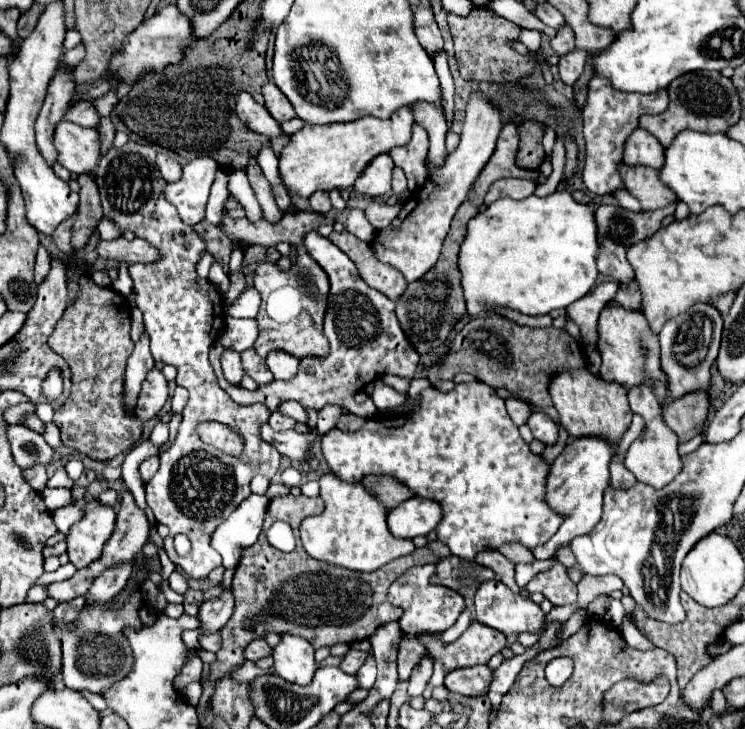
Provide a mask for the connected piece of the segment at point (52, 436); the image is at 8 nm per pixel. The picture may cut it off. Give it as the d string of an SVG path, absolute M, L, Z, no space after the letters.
M54 422L46 424L46 432L44 432L44 438L46 442L52 446L52 448L58 448L62 444L62 438L60 438L60 432L58 432L58 426Z

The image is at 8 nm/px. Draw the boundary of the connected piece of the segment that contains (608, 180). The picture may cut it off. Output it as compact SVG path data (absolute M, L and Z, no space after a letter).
M594 76L588 84L586 104L582 108L584 118L584 138L586 138L586 158L582 180L586 188L594 194L612 194L616 188L624 188L616 164L622 160L624 140L626 136L638 128L638 118L642 114L660 114L668 106L666 90L658 90L654 94L626 94L610 88L606 80Z

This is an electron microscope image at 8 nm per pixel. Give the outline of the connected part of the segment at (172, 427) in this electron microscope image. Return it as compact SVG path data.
M174 413L172 415L172 418L169 422L169 439L168 441L160 447L159 449L159 453L163 453L164 451L166 451L170 446L171 444L174 442L176 436L177 436L177 432L178 432L178 429L179 429L179 426L181 424L181 421L182 421L182 414L181 413Z

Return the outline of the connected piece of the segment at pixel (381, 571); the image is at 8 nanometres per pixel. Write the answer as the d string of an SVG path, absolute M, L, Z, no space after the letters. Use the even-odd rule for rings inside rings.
M278 496L270 500L264 530L258 538L258 542L242 552L242 558L236 566L234 580L232 580L232 592L234 592L234 614L226 622L226 626L220 630L222 636L222 648L216 654L216 662L210 666L210 684L204 686L204 694L198 704L198 712L204 710L206 704L210 704L210 696L214 692L214 682L222 676L230 676L230 670L244 662L244 648L254 638L262 638L268 632L290 632L294 636L306 638L314 648L320 646L334 646L338 642L354 642L370 638L382 624L396 622L402 616L402 610L392 606L386 598L388 586L404 574L410 566L422 566L422 564L436 564L440 558L450 556L452 552L442 542L428 542L424 548L416 548L414 554L396 558L390 564L374 570L374 572L354 572L340 566L332 566L320 560L310 558L300 544L298 526L306 516L320 514L324 510L322 498L306 498L306 496ZM276 520L290 522L292 532L296 536L296 548L294 552L282 552L274 546L270 546L266 532Z

